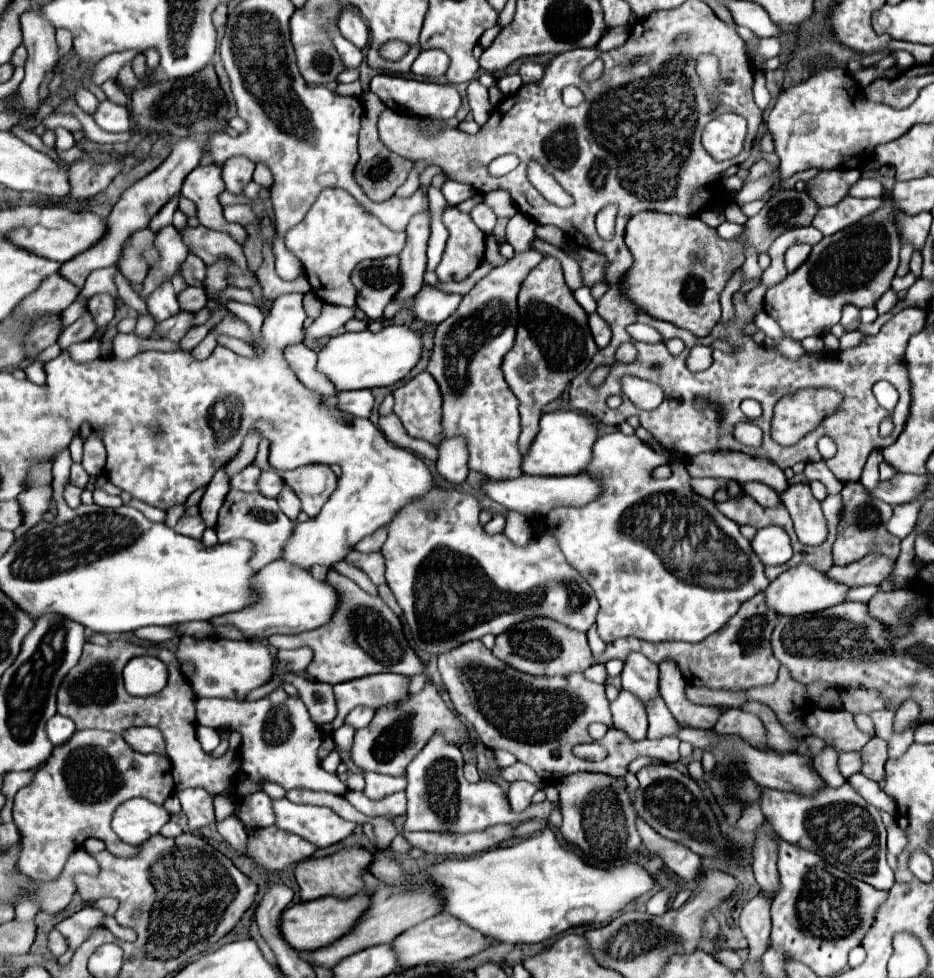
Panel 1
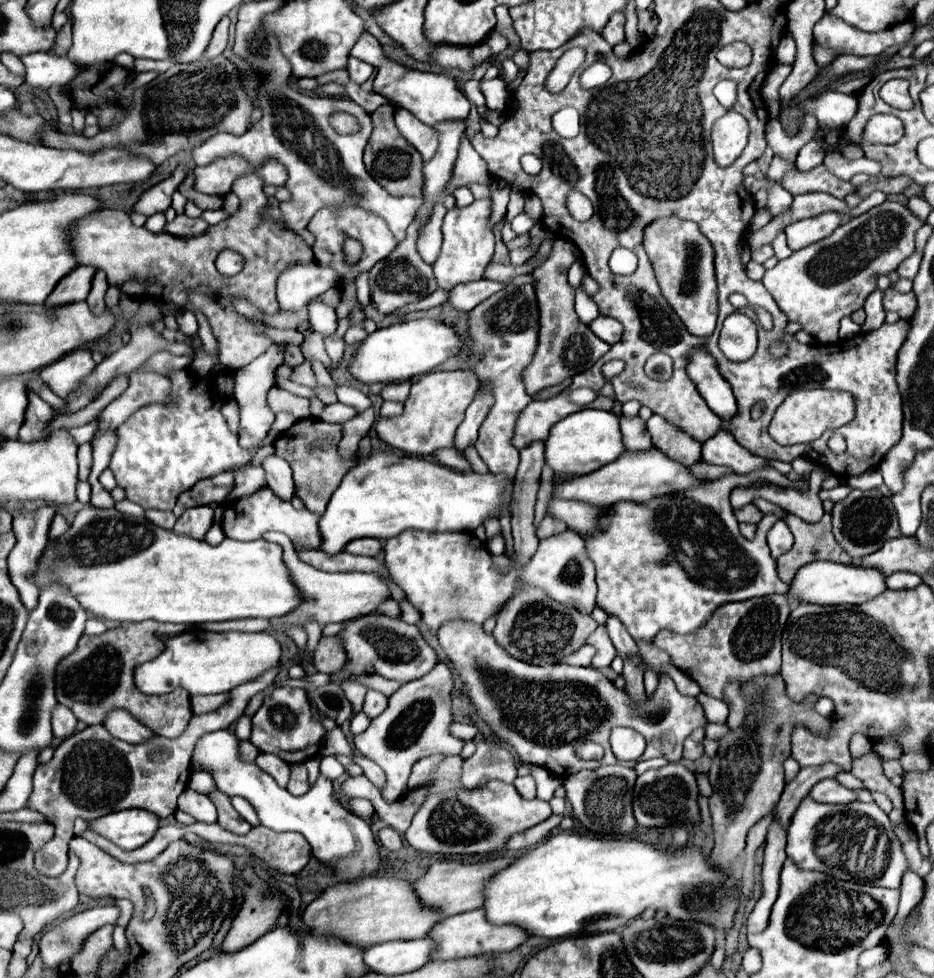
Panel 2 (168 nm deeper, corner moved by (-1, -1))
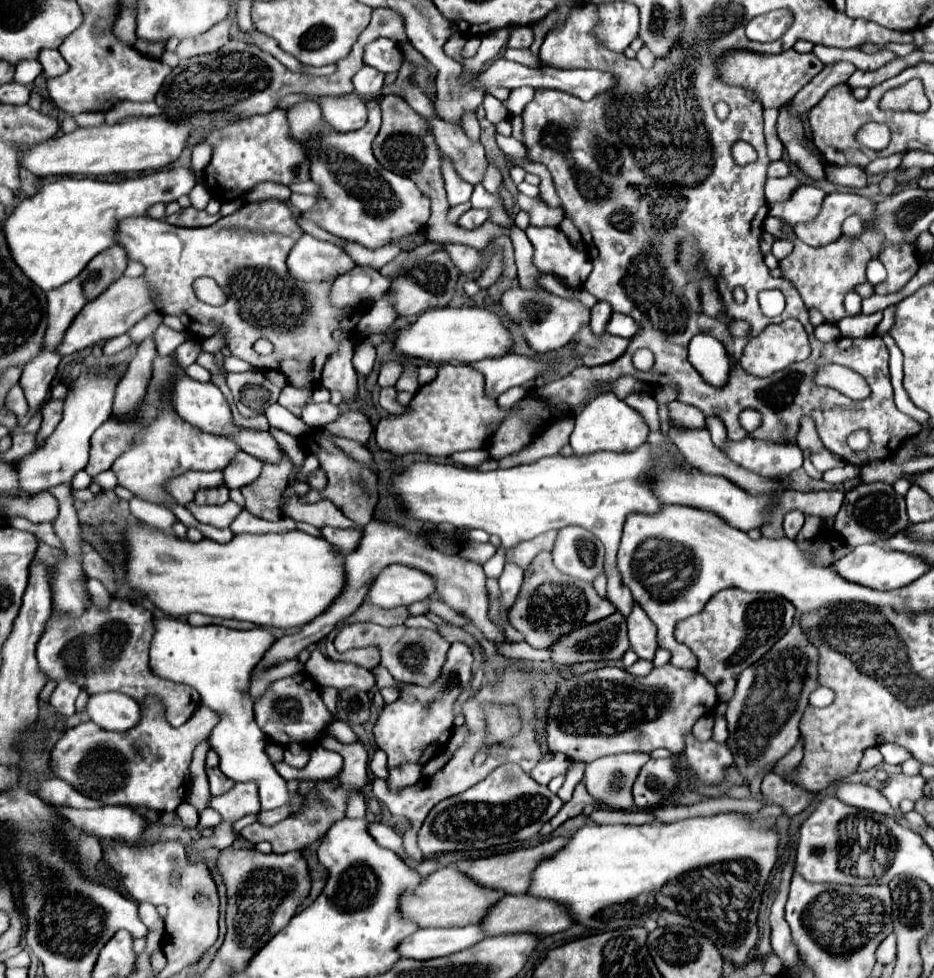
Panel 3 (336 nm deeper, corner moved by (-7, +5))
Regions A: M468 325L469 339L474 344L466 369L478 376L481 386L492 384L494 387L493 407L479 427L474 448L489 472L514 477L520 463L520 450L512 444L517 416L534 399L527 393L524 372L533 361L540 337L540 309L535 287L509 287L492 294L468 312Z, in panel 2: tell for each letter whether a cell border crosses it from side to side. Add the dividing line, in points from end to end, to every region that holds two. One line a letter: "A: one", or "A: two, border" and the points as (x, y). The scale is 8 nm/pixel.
A: one

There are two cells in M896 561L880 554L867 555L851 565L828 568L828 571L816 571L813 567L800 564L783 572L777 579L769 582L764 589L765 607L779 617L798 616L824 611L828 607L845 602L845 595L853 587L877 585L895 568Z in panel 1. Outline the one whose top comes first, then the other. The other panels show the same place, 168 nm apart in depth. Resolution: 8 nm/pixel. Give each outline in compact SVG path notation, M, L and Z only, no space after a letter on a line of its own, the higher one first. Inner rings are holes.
M880 554L867 555L851 565L836 566L825 571L832 582L853 587L877 585L895 568L896 561Z
M800 564L769 582L768 587L763 591L763 596L765 607L768 607L768 610L775 612L779 617L794 617L824 611L828 607L845 602L845 595L849 589L841 583L832 582L826 577L825 572L816 571L806 564Z

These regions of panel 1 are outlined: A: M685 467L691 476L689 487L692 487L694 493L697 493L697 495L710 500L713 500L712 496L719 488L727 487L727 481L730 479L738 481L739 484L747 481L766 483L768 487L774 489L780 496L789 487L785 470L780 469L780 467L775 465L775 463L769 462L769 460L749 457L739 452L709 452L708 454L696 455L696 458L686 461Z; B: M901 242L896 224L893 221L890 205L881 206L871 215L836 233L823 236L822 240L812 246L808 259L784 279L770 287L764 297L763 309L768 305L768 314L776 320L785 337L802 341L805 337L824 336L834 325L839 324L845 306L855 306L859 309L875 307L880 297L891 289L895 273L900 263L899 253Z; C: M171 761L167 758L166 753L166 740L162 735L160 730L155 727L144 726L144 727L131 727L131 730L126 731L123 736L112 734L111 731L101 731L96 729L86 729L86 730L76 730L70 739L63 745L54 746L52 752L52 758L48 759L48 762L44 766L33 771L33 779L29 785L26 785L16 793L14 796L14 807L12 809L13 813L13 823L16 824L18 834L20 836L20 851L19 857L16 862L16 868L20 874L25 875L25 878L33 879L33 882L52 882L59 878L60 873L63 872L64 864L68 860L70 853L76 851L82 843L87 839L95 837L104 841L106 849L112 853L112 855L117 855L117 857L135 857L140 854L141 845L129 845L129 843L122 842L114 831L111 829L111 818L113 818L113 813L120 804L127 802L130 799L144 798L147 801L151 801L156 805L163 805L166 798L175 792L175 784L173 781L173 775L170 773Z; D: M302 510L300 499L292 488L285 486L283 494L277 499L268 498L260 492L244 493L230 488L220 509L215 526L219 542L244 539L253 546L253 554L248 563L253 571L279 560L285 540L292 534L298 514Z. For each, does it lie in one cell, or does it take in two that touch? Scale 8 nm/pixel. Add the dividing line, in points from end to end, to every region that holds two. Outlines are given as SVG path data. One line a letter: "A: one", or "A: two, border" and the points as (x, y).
A: two, border (691, 477), (711, 476), (727, 480)
B: one
C: two, border (123, 735), (123, 738), (135, 750), (166, 757)
D: two, border (277, 499), (279, 508), (294, 522)

